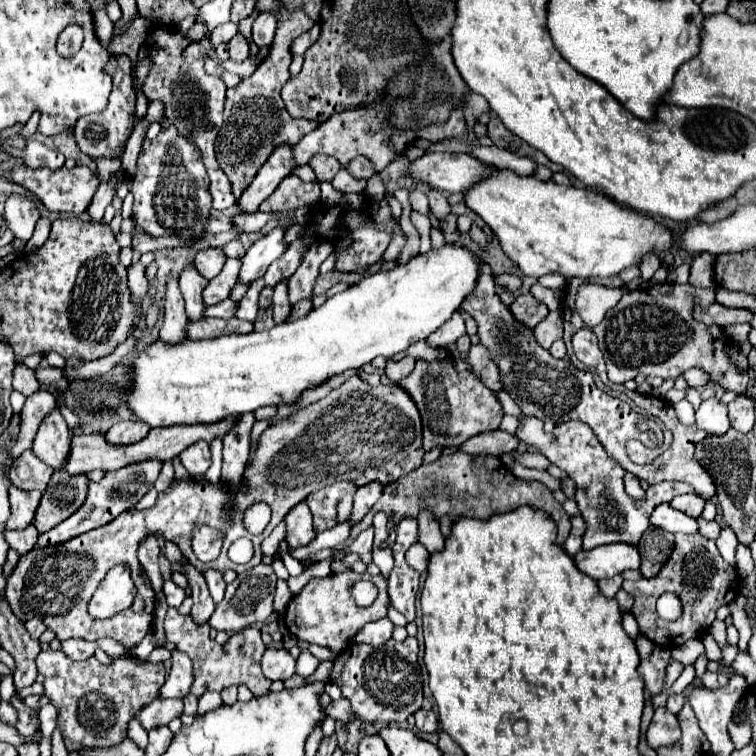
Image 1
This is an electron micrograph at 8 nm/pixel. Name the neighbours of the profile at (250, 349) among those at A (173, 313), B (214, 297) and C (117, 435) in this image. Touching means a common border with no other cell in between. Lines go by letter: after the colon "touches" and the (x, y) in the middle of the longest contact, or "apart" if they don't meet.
A: touches (171, 342)
B: apart
C: touches (145, 422)

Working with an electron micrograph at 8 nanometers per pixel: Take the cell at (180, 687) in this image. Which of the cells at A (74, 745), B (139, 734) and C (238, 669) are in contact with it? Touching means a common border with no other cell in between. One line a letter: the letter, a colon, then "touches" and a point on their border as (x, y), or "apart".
A: touches (162, 686)
B: apart
C: touches (192, 666)

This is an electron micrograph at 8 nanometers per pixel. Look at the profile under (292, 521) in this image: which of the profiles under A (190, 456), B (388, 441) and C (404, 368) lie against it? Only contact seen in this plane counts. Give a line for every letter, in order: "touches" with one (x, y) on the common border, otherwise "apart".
A: apart
B: touches (292, 508)
C: apart

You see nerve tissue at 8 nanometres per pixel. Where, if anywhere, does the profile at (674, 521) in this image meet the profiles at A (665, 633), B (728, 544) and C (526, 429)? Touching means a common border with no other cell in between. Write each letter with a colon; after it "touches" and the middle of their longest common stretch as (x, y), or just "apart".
A: touches (685, 533)
B: apart
C: touches (652, 511)

